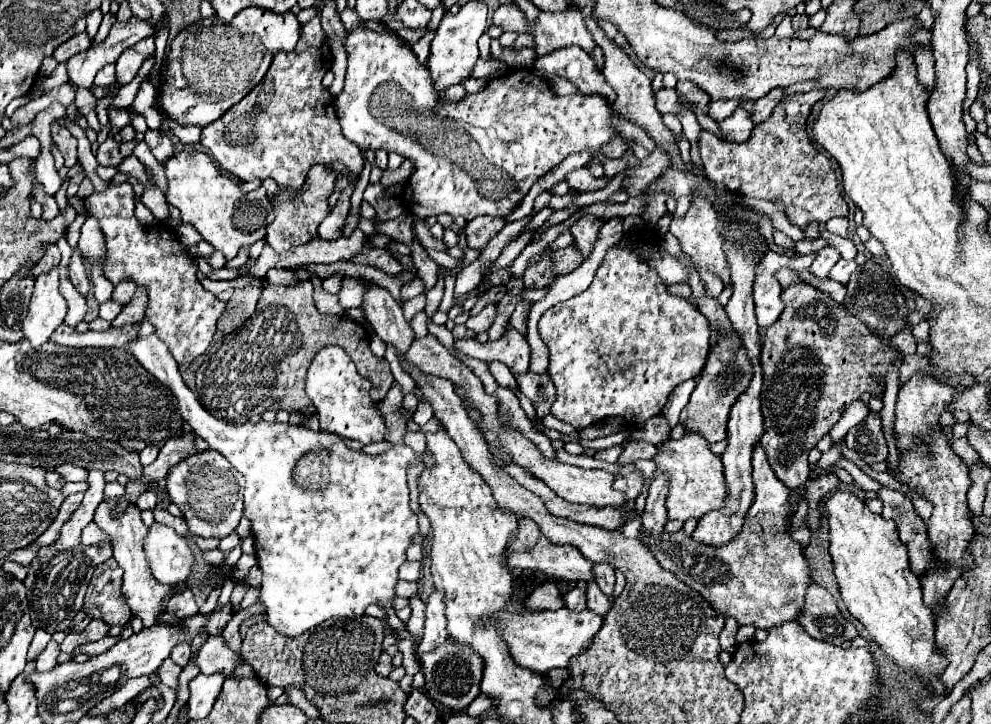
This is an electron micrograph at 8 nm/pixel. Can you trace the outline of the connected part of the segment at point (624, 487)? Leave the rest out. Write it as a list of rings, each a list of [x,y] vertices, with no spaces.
[[[631,472],[627,476],[619,476],[613,484],[613,488],[617,488],[619,492],[625,494],[625,500],[635,500],[639,494],[641,494],[641,486],[643,486],[643,480],[641,480],[641,472]]]

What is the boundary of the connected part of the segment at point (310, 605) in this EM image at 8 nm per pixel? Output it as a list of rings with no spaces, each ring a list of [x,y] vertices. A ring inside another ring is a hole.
[[[153,334],[137,338],[129,352],[139,364],[161,380],[179,400],[183,420],[201,436],[213,450],[221,452],[243,476],[245,476],[245,516],[251,520],[251,532],[255,536],[255,550],[259,568],[263,570],[261,602],[267,606],[267,622],[283,636],[295,638],[305,630],[329,620],[329,618],[355,618],[363,616],[371,604],[393,606],[395,584],[399,582],[397,570],[405,562],[405,550],[411,538],[419,532],[417,516],[409,508],[407,488],[407,464],[413,460],[413,450],[405,444],[397,444],[391,450],[369,456],[363,452],[351,452],[341,436],[327,432],[313,432],[305,426],[281,424],[281,422],[247,422],[235,426],[211,416],[197,400],[197,396],[185,386],[177,362],[165,344]],[[313,450],[329,452],[329,482],[321,490],[307,490],[293,480],[293,468],[297,462]]]

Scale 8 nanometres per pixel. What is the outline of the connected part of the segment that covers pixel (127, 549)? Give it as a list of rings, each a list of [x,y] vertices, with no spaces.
[[[105,500],[99,504],[97,512],[95,512],[95,522],[97,526],[109,534],[111,542],[113,542],[113,558],[117,560],[117,564],[123,568],[123,596],[127,598],[127,604],[131,608],[131,612],[143,620],[143,626],[145,628],[151,628],[155,624],[159,624],[159,614],[163,612],[163,600],[169,598],[169,596],[175,596],[179,594],[177,590],[177,584],[171,584],[171,586],[165,586],[161,582],[157,582],[153,578],[153,574],[149,572],[149,566],[147,566],[147,560],[145,560],[145,552],[141,548],[141,540],[145,538],[145,532],[147,532],[147,526],[143,524],[141,520],[141,512],[137,506],[129,508],[129,512],[125,512],[125,516],[113,520],[113,516],[109,516],[109,508],[113,508],[117,500]]]

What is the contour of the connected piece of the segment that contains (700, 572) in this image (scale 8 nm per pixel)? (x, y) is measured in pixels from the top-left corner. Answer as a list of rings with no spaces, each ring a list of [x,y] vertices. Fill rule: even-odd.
[[[761,444],[753,452],[753,484],[755,502],[745,516],[741,532],[725,546],[701,544],[683,530],[673,534],[663,532],[659,538],[653,538],[641,528],[639,540],[661,568],[671,570],[689,588],[701,592],[717,612],[735,618],[739,624],[755,624],[757,628],[769,630],[801,614],[811,572],[801,546],[785,532],[785,522],[791,512],[789,488],[773,476]]]

